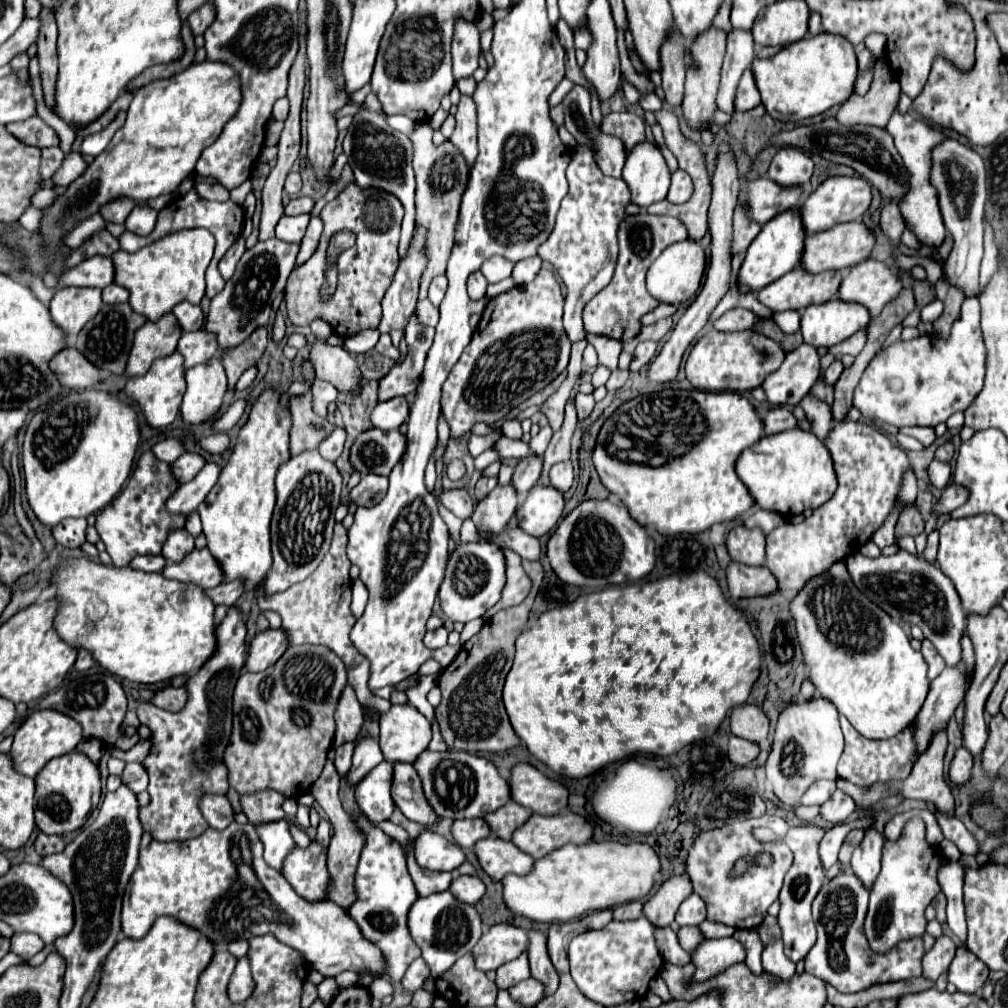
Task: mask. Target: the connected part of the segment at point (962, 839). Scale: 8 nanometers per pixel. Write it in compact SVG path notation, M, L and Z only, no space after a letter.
M939 811L935 812L935 816L938 817L944 837L955 843L962 855L978 855L980 853L980 843L974 839L974 835L956 816L948 817Z

